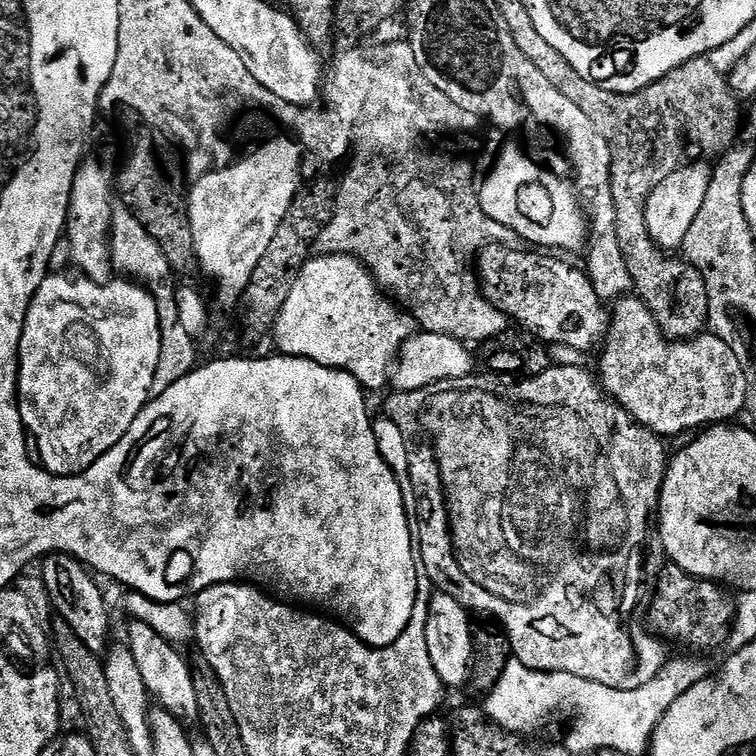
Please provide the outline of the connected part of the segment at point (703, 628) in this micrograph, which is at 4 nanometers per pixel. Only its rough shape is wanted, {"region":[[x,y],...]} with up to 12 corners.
{"region":[[661,567],[647,623],[693,653],[725,647],[736,606],[721,585]]}

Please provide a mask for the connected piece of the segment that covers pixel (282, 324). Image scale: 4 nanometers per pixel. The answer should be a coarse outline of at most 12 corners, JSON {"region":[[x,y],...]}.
{"region":[[315,255],[275,351],[387,385],[418,325],[360,260]]}

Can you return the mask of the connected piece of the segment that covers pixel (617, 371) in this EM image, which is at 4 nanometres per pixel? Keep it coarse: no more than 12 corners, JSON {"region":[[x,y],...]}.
{"region":[[636,294],[611,305],[605,393],[661,438],[732,422],[745,361],[669,340]]}

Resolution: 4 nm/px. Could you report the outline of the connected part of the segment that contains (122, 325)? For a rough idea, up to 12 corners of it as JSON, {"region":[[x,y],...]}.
{"region":[[50,274],[16,390],[39,463],[77,476],[161,371],[143,284]]}

